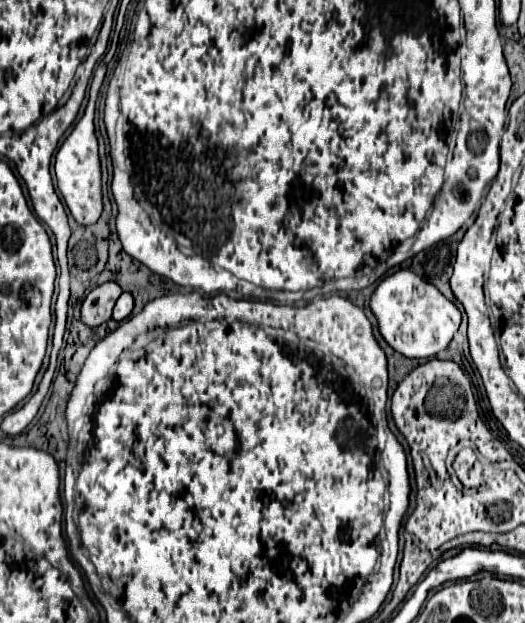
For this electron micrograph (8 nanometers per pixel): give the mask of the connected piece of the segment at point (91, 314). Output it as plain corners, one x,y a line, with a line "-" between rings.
106,281
92,289
88,297
82,301
82,319
86,325
100,325
112,317
112,309
116,299
122,295
120,285
116,281

